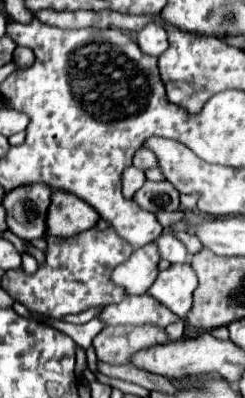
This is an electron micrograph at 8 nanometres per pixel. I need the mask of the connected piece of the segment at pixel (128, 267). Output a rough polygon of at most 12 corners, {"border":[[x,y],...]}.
{"border":[[157,245],[137,249],[111,281],[143,295],[157,279]]}

